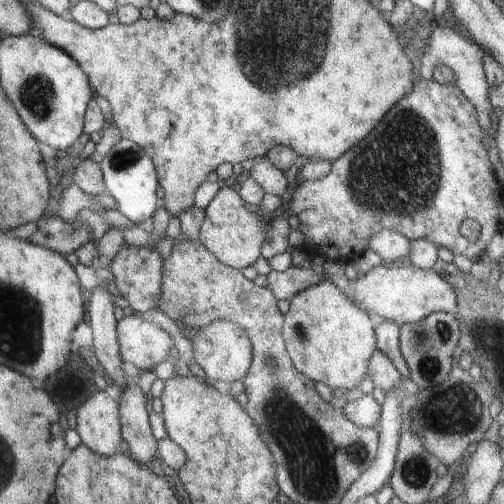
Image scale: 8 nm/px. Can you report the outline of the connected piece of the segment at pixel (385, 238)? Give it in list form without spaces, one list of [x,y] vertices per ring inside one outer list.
[[[386,229],[373,236],[369,248],[385,264],[394,264],[394,260],[408,259],[412,242],[400,233]]]

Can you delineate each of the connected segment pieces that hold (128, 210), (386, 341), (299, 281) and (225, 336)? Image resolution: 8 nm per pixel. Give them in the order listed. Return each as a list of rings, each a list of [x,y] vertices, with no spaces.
[[[122,138],[114,145],[101,163],[109,194],[116,200],[117,209],[136,224],[154,223],[157,210],[163,205],[160,200],[161,179],[150,154],[132,140]]]
[[[384,321],[377,328],[378,350],[387,356],[404,379],[411,380],[412,371],[401,353],[400,327],[395,322]]]
[[[291,266],[284,272],[270,271],[267,274],[267,287],[273,291],[278,300],[291,300],[293,296],[322,279],[328,279],[325,270],[318,273],[309,267]]]
[[[221,319],[198,330],[192,340],[197,362],[214,380],[236,382],[242,380],[252,366],[252,346],[245,330],[237,322]]]

